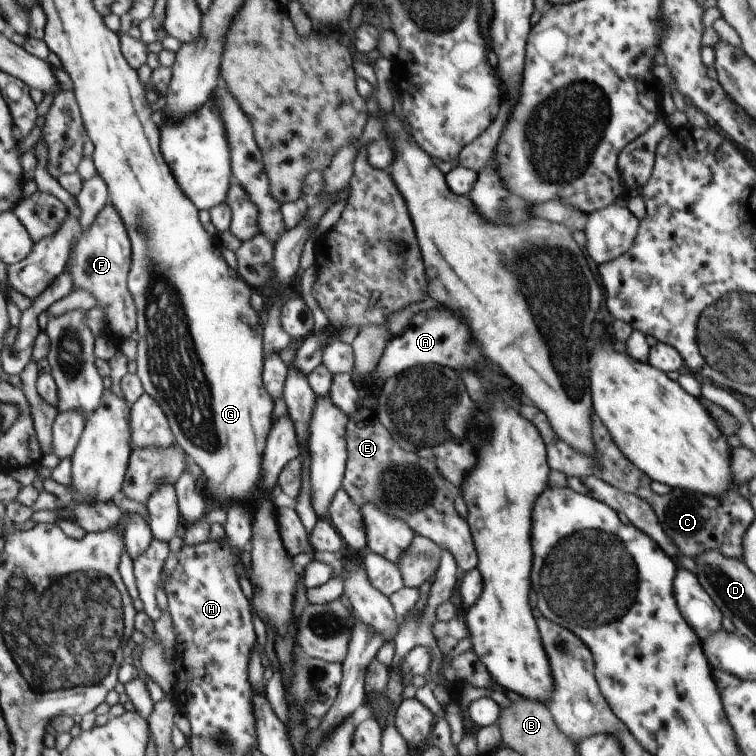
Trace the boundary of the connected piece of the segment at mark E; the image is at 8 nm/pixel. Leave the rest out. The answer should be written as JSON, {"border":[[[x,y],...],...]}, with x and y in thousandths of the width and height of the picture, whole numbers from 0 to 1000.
{"border":[[[475,538],[463,550],[458,601],[452,647],[470,669],[478,672],[483,665],[492,665],[499,673],[505,672],[507,677],[536,689],[550,706],[571,714],[585,728],[593,728],[608,754],[619,758],[630,751],[634,735],[624,720],[624,704],[602,675],[606,646],[598,640],[587,643],[587,632],[569,608],[532,595],[501,558],[497,545]]]}

